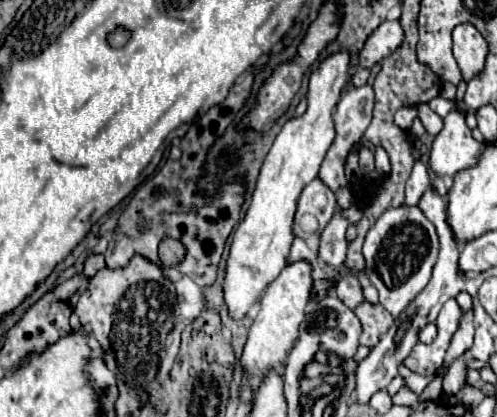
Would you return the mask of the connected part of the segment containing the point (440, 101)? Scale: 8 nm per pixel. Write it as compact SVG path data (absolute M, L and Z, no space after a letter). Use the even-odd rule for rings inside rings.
M439 95L439 97L435 97L435 99L431 99L431 101L429 101L429 107L431 107L439 117L445 117L449 111L453 111L453 109L455 109L455 107L459 107L459 105L453 105L451 101L447 101L445 97L441 97L441 95Z

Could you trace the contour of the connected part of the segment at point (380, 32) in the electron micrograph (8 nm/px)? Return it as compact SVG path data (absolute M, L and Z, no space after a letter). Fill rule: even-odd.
M383 21L365 41L365 47L359 51L359 65L373 67L381 59L389 57L403 41L403 29L399 21Z

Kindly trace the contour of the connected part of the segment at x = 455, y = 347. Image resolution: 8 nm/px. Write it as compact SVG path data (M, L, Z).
M470 309L468 312L463 313L459 329L451 339L451 345L449 345L447 355L445 355L445 367L449 367L453 359L461 357L473 345L474 332L473 310Z

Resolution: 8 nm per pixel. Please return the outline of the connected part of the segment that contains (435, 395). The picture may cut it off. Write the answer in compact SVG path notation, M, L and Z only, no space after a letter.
M437 377L433 383L429 383L427 385L427 389L421 393L421 401L425 399L433 399L433 401L437 401L441 397L441 377Z

